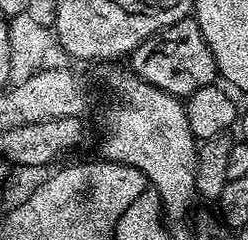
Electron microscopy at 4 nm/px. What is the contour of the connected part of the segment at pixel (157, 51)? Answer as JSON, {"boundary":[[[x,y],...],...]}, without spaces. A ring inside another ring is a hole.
{"boundary":[[[194,16],[181,19],[151,37],[146,37],[141,44],[129,54],[130,72],[139,80],[149,83],[166,93],[186,99],[193,91],[201,87],[216,84],[219,68],[213,59],[213,51],[209,51],[209,43],[205,43],[205,35],[201,35],[201,27]]]}

